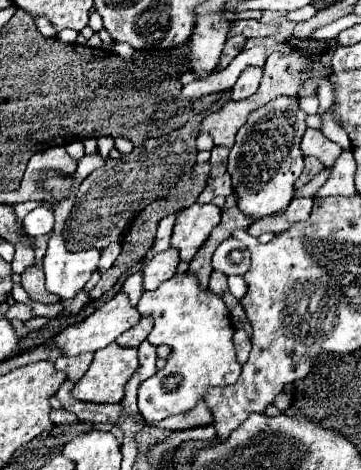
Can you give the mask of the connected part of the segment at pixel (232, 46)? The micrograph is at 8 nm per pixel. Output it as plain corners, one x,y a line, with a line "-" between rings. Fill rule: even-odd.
235,35
235,37
227,39
227,43
225,43
225,47
223,47
223,59
219,59
219,67
215,67
215,71
221,69
221,65
227,67
227,65
233,61
233,57
243,51
245,41
247,41
245,35

